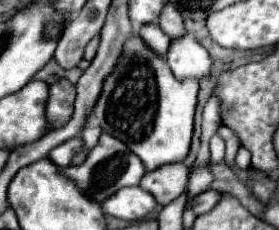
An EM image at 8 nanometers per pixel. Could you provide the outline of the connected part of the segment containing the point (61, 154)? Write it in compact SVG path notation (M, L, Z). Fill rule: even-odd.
M73 137L73 139L65 141L63 145L55 147L53 151L49 151L47 157L49 157L57 167L69 167L71 161L73 161L73 157L75 157L75 153L81 149L81 145L83 145L81 137Z

